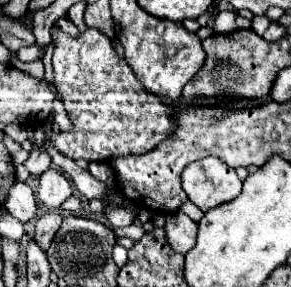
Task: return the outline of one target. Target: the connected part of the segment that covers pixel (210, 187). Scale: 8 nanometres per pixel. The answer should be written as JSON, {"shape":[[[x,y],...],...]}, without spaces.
{"shape":[[[202,158],[202,160],[196,160],[196,162],[188,164],[186,170],[182,172],[182,188],[188,194],[188,198],[202,212],[208,212],[214,206],[220,206],[224,202],[234,200],[242,190],[242,182],[238,180],[236,170],[232,170],[224,160],[220,160],[220,158]]]}

